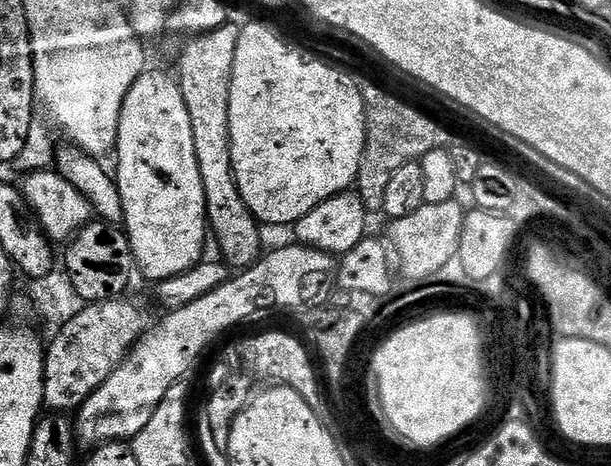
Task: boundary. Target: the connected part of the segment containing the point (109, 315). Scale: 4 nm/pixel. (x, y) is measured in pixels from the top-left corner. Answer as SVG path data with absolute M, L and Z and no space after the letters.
M127 299L88 303L75 318L56 329L43 359L43 405L48 411L55 414L76 411L104 384L132 345L147 331L149 319L144 310Z

